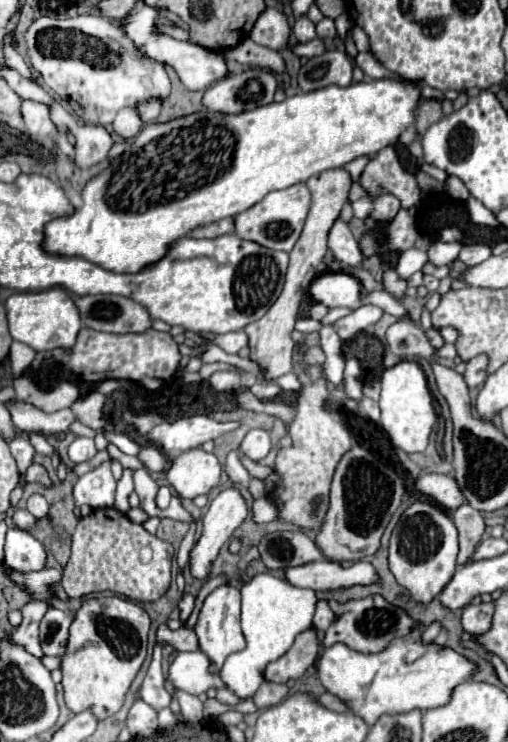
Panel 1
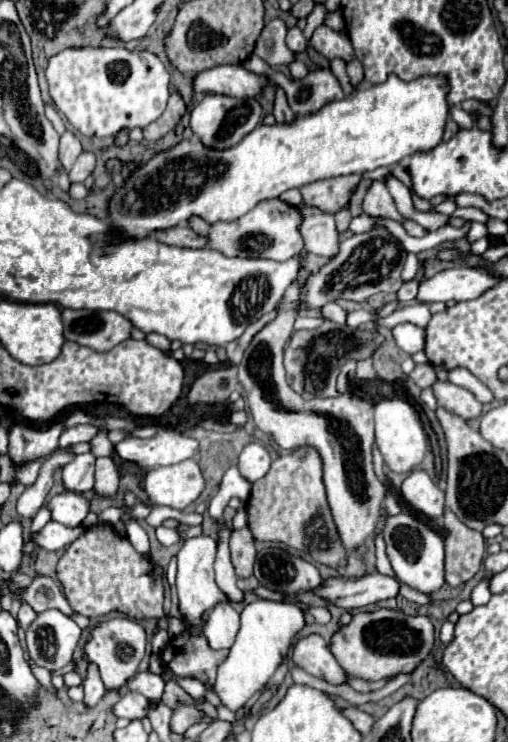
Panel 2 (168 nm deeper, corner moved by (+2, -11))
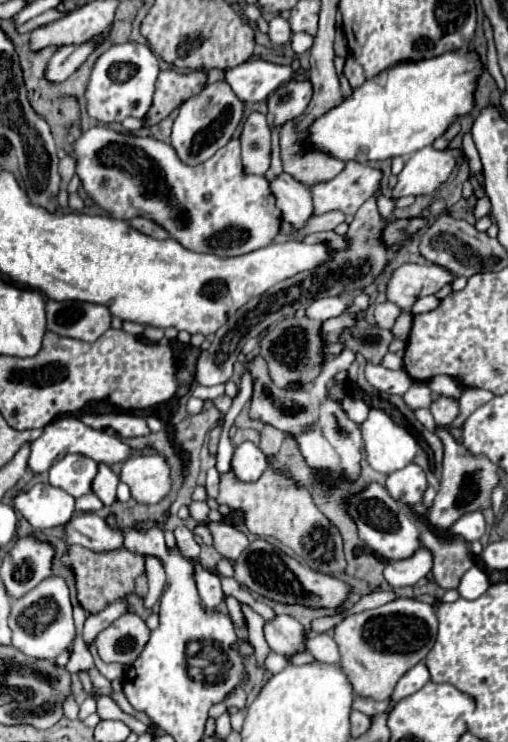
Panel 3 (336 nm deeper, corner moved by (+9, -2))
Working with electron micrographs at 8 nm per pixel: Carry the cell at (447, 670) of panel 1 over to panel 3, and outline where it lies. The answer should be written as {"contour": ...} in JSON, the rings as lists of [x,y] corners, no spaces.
{"contour":[[[277,615],[271,623],[265,623],[265,639],[279,655],[305,653],[305,637],[305,627],[289,615]]]}

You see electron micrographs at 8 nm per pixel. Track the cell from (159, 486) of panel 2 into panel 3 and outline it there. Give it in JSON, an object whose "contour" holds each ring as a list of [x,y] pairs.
{"contour":[[[151,455],[151,457],[131,457],[123,463],[123,469],[119,473],[119,479],[129,485],[131,497],[139,503],[159,503],[163,497],[171,491],[171,467],[163,455]]]}

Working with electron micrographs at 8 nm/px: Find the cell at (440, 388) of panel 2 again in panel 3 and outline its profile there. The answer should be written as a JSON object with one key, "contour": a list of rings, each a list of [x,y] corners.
{"contour":[[[437,395],[435,401],[431,403],[431,415],[439,425],[449,425],[457,419],[459,415],[459,399],[447,397],[447,395]]]}

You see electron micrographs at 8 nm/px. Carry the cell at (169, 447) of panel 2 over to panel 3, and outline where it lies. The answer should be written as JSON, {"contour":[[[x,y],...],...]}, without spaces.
{"contour":[[[67,415],[67,417],[59,417],[53,423],[49,423],[43,431],[43,435],[39,439],[35,439],[31,443],[31,457],[29,457],[29,469],[39,475],[45,473],[55,461],[57,457],[65,457],[67,453],[81,453],[85,457],[95,459],[97,463],[107,463],[107,465],[115,465],[115,463],[123,463],[125,459],[129,459],[131,455],[159,455],[159,451],[155,447],[145,447],[145,449],[133,449],[127,443],[121,441],[121,437],[117,435],[109,435],[105,431],[95,431],[91,427],[87,427],[85,423],[81,423],[77,417]]]}

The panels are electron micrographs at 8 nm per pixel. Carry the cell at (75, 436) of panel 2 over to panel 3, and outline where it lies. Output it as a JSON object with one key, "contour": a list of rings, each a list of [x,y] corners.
{"contour":[[[113,413],[113,415],[81,415],[79,417],[85,425],[101,431],[113,429],[119,437],[141,437],[149,435],[149,427],[143,417],[131,413]]]}

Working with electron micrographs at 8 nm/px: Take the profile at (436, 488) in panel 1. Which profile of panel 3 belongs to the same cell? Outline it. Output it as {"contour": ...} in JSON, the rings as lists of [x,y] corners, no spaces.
{"contour":[[[409,463],[409,467],[393,471],[387,477],[385,487],[395,501],[401,501],[407,505],[417,505],[417,503],[421,503],[423,493],[427,489],[427,477],[419,465]]]}

